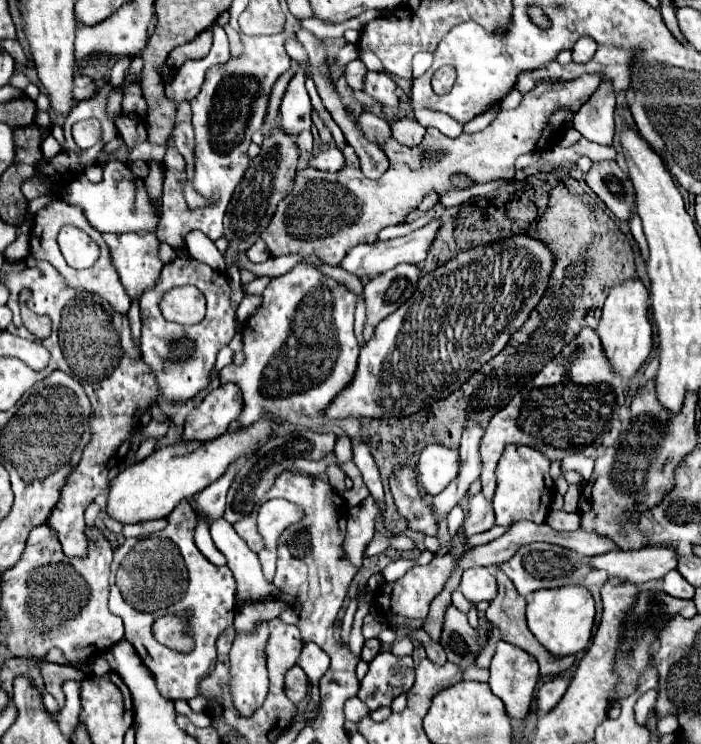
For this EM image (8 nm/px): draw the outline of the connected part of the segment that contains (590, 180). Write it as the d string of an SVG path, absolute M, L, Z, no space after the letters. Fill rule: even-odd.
M595 161L585 173L585 181L619 219L627 221L631 217L635 191L627 173L615 161ZM625 187L629 187L629 193L623 191Z

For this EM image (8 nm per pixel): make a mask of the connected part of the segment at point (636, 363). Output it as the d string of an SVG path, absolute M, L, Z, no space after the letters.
M629 279L621 285L615 285L605 301L601 323L597 327L597 333L601 337L605 355L613 365L613 371L619 373L625 381L629 381L637 373L637 369L645 363L653 347L653 329L647 317L647 297L647 287L639 279Z

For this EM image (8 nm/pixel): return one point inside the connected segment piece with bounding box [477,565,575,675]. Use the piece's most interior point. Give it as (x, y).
(507, 611)

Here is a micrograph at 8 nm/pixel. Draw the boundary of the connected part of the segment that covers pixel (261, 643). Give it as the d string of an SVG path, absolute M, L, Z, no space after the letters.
M257 627L251 635L237 635L231 647L231 677L229 677L229 693L233 705L239 715L251 717L255 709L262 705L269 690L269 673L267 673L267 657L265 657L265 643L269 637L267 627Z

